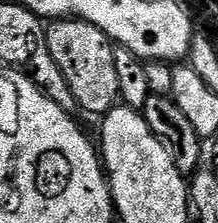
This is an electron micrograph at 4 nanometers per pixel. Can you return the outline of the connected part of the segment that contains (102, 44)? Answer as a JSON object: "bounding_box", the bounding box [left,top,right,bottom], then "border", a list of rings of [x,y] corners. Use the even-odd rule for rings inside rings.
{"bounding_box":[46,17,120,115],"border":[[[77,17],[65,19],[54,19],[46,25],[46,46],[54,60],[54,69],[62,72],[74,101],[86,113],[98,113],[104,115],[108,110],[113,109],[120,101],[120,76],[116,71],[116,55],[114,54],[115,42],[100,27],[83,21]]]}

